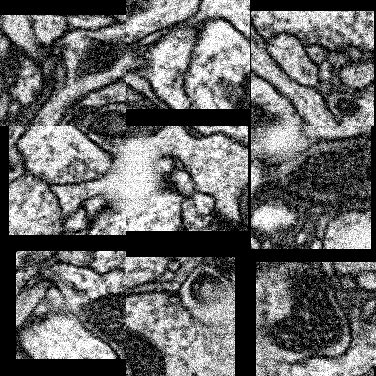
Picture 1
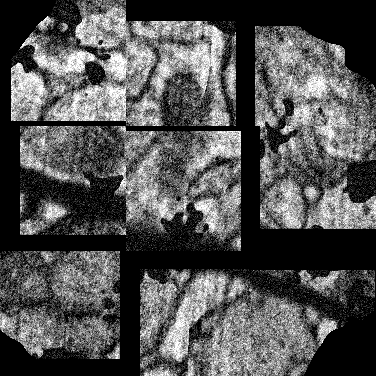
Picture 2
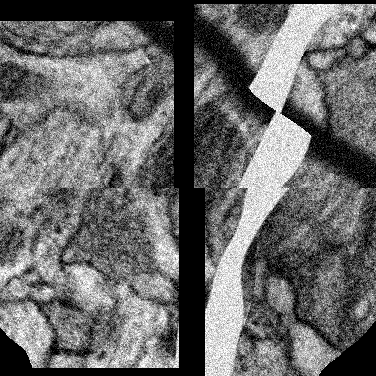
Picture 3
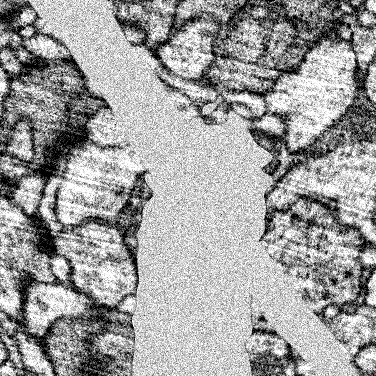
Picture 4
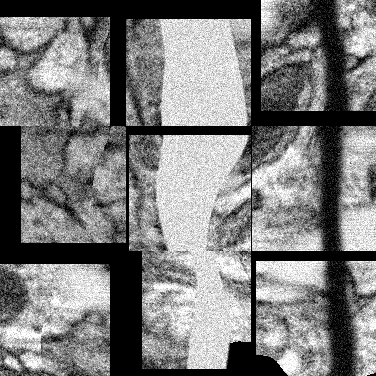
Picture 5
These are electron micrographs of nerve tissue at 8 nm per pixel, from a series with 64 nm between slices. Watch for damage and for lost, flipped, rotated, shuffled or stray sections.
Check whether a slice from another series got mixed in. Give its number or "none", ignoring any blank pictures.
1

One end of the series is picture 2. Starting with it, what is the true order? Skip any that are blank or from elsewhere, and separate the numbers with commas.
2, 5, 3, 4

